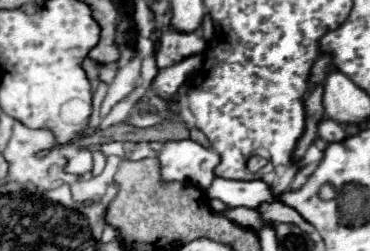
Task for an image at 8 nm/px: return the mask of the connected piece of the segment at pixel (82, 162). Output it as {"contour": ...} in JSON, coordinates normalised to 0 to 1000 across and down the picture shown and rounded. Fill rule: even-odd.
{"contour":[[[214,598],[211,610],[184,637],[176,685],[224,697],[249,677],[249,610],[238,598]]]}

